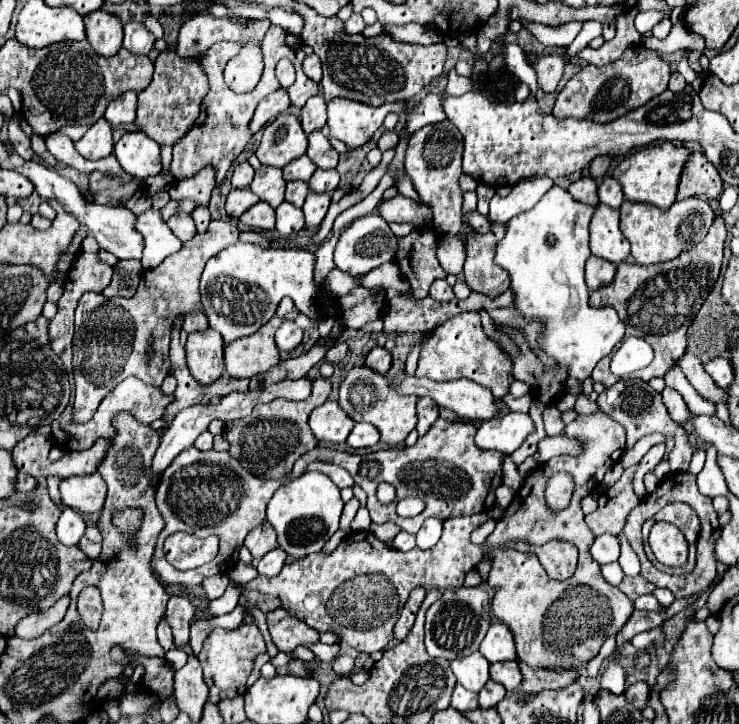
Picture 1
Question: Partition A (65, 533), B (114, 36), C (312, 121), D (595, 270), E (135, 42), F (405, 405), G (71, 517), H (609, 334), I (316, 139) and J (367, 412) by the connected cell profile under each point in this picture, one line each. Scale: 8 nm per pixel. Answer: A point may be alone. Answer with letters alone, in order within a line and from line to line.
A G
B
C
D
E
F J
H
I

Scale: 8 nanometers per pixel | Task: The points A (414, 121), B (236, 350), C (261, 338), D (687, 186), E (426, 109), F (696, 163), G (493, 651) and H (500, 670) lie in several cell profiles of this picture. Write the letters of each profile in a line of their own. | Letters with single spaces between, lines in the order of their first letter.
A E
B C
D F
G
H

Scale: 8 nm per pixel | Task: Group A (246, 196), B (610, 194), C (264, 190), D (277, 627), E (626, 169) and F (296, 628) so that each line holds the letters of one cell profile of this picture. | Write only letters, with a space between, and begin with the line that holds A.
A
B
C
D F
E

